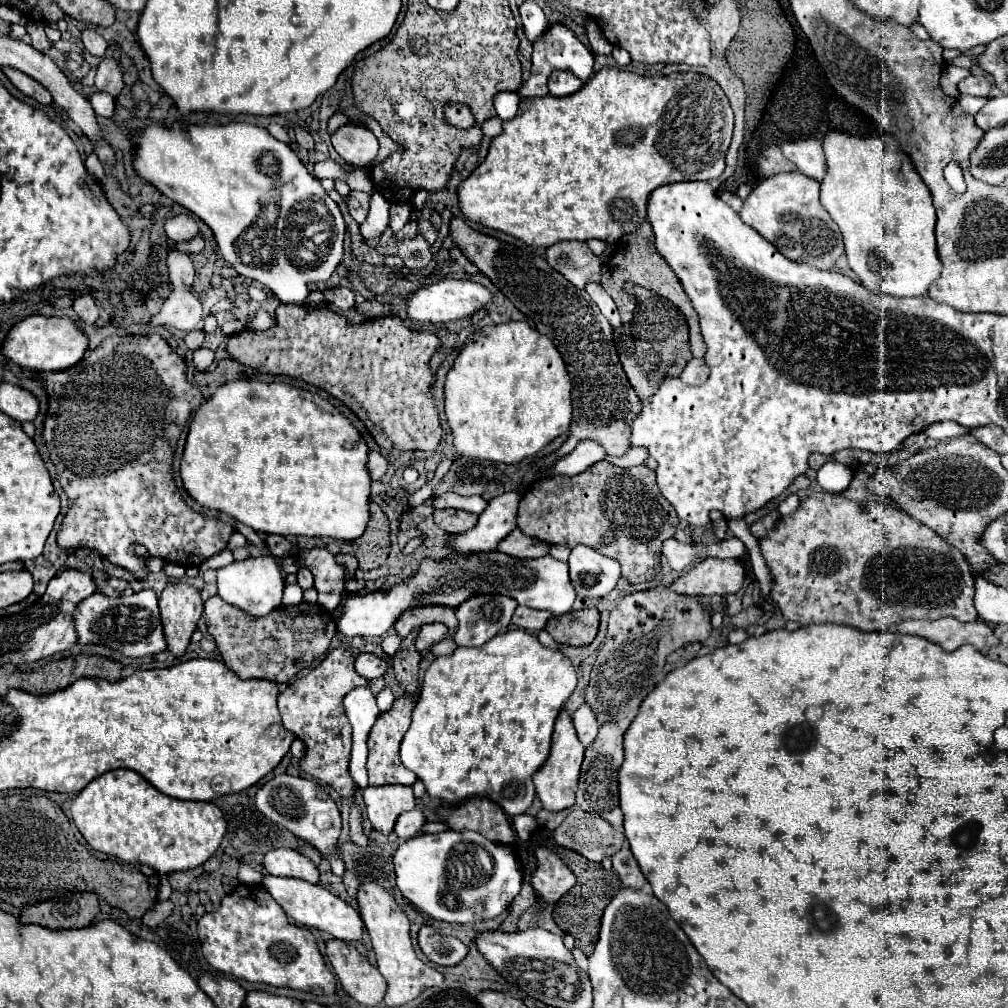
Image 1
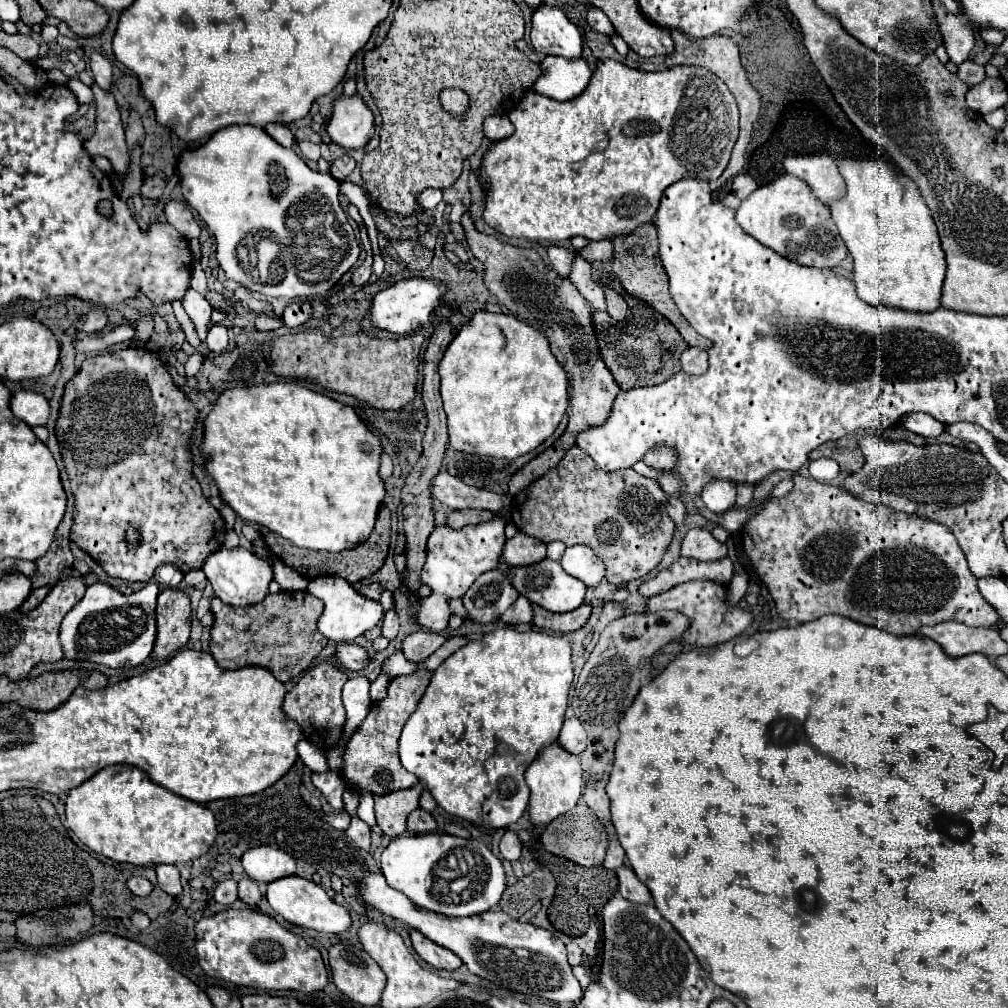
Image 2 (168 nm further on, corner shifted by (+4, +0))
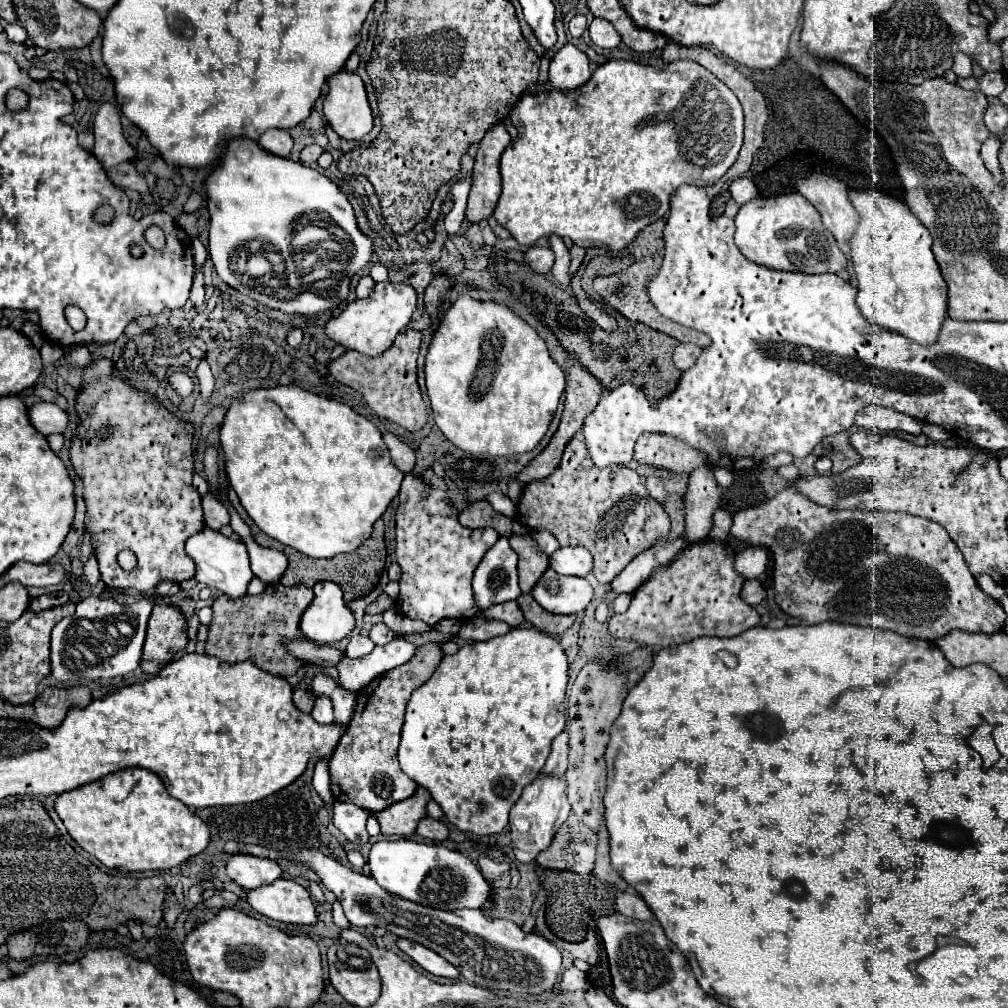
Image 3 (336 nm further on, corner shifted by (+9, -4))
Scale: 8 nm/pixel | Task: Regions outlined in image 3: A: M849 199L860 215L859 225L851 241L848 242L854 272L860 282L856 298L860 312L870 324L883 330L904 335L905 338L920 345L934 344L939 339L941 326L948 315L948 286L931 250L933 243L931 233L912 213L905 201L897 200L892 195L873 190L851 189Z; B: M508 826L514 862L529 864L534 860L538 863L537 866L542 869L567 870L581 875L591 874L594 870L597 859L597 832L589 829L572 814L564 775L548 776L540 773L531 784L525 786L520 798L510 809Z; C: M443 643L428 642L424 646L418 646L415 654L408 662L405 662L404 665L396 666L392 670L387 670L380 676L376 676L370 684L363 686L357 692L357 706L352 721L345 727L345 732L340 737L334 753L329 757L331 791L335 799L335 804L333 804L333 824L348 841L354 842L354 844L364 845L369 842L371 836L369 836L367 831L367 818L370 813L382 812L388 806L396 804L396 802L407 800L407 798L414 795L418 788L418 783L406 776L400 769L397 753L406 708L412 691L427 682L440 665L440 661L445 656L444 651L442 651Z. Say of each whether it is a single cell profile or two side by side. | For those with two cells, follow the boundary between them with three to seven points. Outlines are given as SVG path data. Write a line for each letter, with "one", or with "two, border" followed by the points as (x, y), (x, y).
A: one
B: two, border (571, 813), (555, 832), (550, 844), (535, 860)
C: two, border (335, 801), (351, 802), (371, 812)

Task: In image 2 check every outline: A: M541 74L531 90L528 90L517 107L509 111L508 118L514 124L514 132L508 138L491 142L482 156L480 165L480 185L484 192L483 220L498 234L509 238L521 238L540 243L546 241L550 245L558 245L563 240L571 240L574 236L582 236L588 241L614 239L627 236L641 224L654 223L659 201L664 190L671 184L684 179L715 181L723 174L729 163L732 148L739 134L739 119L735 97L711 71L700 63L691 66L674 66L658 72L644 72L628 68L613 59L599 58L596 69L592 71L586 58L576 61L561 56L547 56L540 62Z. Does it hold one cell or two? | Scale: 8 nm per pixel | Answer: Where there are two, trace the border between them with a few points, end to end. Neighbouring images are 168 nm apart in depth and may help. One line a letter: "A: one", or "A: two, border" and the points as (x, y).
A: two, border (592, 71), (586, 86), (575, 97), (570, 99), (553, 99), (540, 92), (531, 90)

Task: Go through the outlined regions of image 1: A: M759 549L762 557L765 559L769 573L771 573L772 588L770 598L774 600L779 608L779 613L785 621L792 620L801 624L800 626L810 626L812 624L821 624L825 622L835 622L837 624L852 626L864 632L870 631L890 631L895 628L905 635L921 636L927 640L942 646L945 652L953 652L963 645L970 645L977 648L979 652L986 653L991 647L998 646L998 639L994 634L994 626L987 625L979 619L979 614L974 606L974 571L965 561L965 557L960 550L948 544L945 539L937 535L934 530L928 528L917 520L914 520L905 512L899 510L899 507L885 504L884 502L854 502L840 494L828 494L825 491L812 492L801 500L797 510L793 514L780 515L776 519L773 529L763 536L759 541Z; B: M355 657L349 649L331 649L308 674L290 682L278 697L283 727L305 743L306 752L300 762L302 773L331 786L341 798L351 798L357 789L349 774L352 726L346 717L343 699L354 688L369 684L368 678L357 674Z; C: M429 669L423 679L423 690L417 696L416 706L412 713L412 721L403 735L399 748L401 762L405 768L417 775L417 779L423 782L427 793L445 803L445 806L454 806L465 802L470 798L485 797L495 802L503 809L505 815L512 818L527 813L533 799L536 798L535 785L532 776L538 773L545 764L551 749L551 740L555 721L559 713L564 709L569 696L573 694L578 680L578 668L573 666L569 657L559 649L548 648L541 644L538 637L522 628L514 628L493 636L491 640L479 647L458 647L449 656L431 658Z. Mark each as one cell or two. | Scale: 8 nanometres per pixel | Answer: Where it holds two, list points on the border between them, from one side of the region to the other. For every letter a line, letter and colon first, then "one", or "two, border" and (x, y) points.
A: two, border (980, 619), (966, 622), (951, 616), (943, 616), (937, 619), (907, 618), (895, 627)
B: one
C: one

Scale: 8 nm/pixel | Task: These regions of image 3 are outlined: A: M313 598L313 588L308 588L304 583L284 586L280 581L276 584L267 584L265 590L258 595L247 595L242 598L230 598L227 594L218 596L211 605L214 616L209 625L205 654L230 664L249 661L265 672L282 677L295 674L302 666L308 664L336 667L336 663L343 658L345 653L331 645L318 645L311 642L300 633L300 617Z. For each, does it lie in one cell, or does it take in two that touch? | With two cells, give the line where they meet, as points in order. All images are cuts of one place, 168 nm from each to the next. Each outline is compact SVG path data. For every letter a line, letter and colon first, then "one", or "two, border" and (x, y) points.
A: two, border (304, 639), (293, 638), (286, 640), (283, 643), (283, 647), (305, 664)

